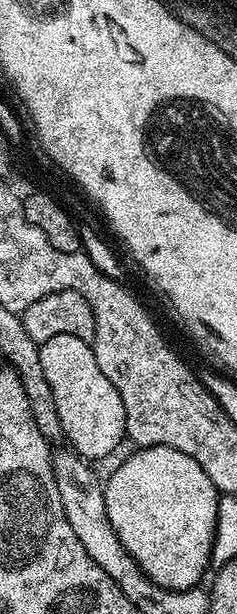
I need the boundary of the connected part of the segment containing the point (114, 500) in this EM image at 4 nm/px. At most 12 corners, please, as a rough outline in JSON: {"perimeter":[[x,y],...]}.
{"perimeter":[[142,447],[104,480],[107,517],[151,582],[211,567],[217,486]]}

